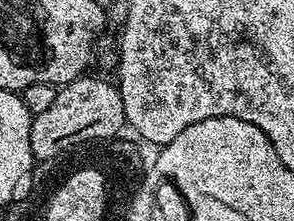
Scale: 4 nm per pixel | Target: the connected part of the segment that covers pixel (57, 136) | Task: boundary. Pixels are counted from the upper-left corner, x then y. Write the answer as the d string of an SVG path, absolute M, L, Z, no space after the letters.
M81 77L63 84L57 90L53 104L42 113L33 115L30 129L30 149L33 160L56 159L67 147L92 143L95 139L112 141L125 126L120 88L115 82Z

